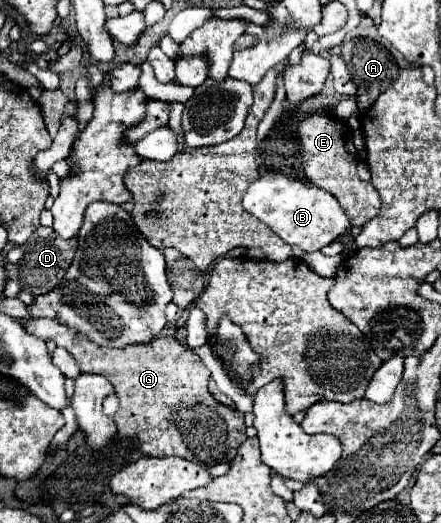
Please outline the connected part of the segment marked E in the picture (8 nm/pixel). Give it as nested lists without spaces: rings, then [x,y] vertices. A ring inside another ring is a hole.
[[[312,114],[300,122],[298,138],[302,142],[302,172],[306,180],[330,192],[346,210],[352,226],[364,226],[370,222],[380,210],[380,196],[372,182],[358,178],[358,156],[352,144],[350,126],[336,116]]]

